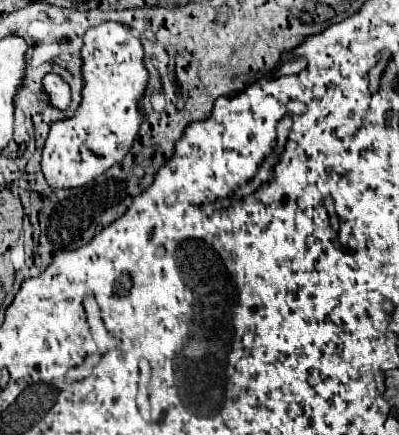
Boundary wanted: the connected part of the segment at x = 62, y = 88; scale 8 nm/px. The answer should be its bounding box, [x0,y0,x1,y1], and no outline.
[44,74,72,110]

